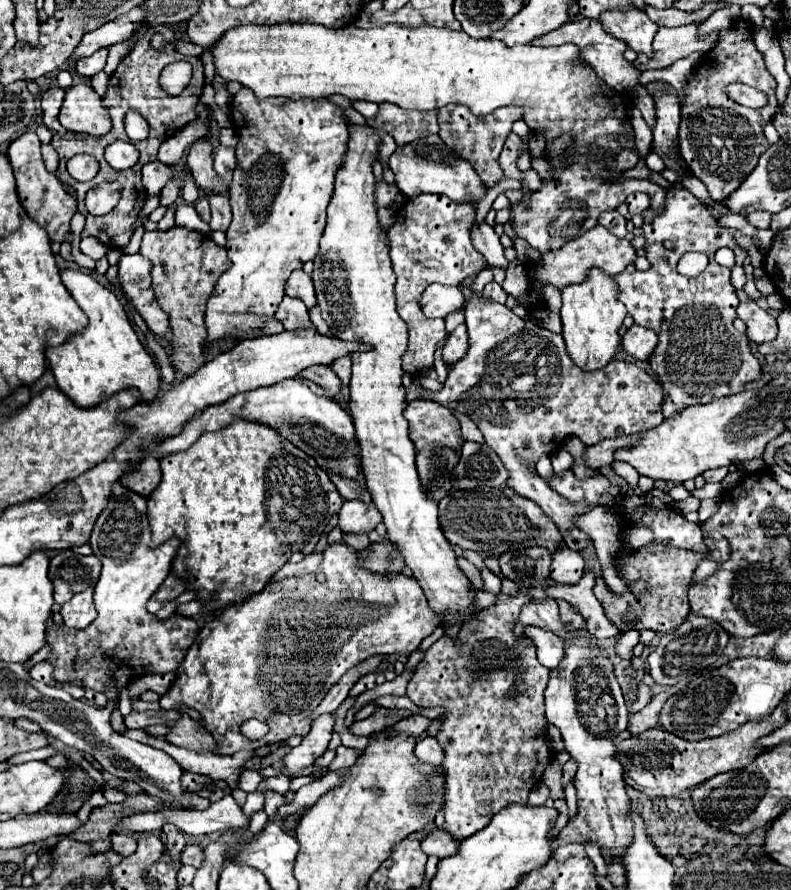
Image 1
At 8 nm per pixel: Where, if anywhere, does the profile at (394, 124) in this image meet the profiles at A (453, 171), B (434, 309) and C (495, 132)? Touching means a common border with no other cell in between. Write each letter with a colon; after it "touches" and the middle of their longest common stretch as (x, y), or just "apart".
A: touches (418, 138)
B: apart
C: touches (437, 122)

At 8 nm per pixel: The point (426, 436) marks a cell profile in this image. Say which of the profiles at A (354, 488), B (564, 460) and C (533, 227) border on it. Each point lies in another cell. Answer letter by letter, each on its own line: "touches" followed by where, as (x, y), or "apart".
A: apart
B: apart
C: apart

